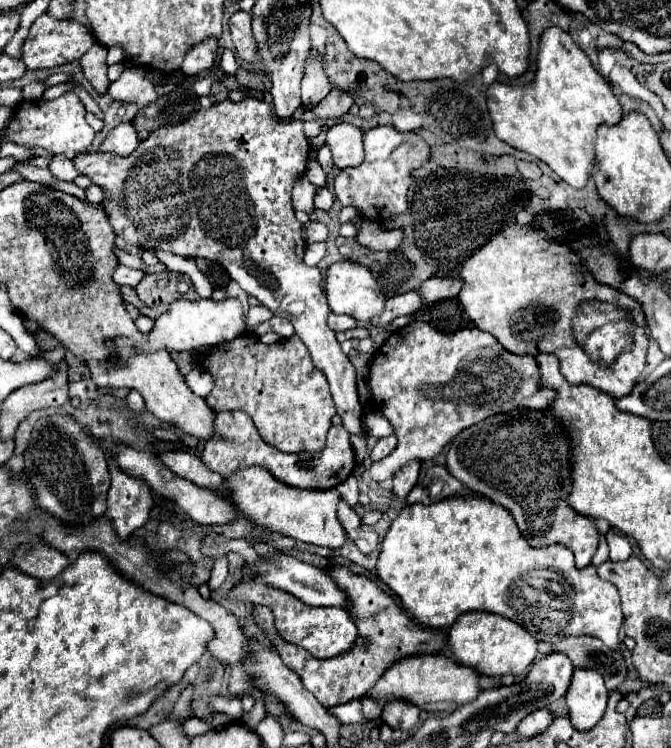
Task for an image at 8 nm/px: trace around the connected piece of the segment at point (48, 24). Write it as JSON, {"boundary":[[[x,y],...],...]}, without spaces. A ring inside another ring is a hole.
{"boundary":[[[42,14],[34,20],[34,24],[26,36],[22,60],[30,70],[54,68],[54,66],[78,60],[92,44],[94,44],[94,36],[90,34],[90,30],[86,26],[78,24],[76,20],[54,20],[50,16]]]}

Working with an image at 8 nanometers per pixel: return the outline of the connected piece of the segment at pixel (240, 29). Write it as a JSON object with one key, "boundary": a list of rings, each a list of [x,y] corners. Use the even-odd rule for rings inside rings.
{"boundary":[[[242,10],[234,12],[228,20],[236,54],[248,62],[254,62],[256,60],[256,42],[252,36],[250,22],[252,22],[252,16],[248,12],[242,12]]]}

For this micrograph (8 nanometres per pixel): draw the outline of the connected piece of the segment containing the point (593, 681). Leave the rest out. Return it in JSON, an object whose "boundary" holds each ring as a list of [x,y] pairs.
{"boundary":[[[576,668],[564,698],[570,708],[570,720],[574,728],[590,730],[604,714],[608,690],[598,672],[592,668]]]}

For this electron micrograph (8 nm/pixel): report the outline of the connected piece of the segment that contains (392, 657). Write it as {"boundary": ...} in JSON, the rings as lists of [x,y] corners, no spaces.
{"boundary":[[[330,564],[326,570],[334,576],[334,580],[338,580],[338,584],[342,584],[342,588],[346,588],[346,594],[350,594],[352,602],[350,602],[348,614],[352,616],[354,624],[358,624],[358,636],[362,636],[362,640],[358,640],[358,644],[354,644],[354,648],[350,648],[350,652],[344,652],[342,656],[336,656],[330,660],[318,660],[310,656],[310,652],[306,652],[304,648],[298,648],[296,644],[286,644],[276,634],[274,616],[270,608],[252,606],[252,620],[264,630],[266,638],[280,652],[282,662],[300,676],[302,684],[308,688],[308,692],[312,692],[318,698],[318,702],[324,708],[362,698],[376,684],[378,676],[382,676],[382,672],[386,672],[386,668],[394,664],[396,660],[400,660],[402,656],[434,654],[444,646],[444,640],[440,634],[436,634],[434,630],[422,630],[370,578],[350,572],[346,566]]]}

